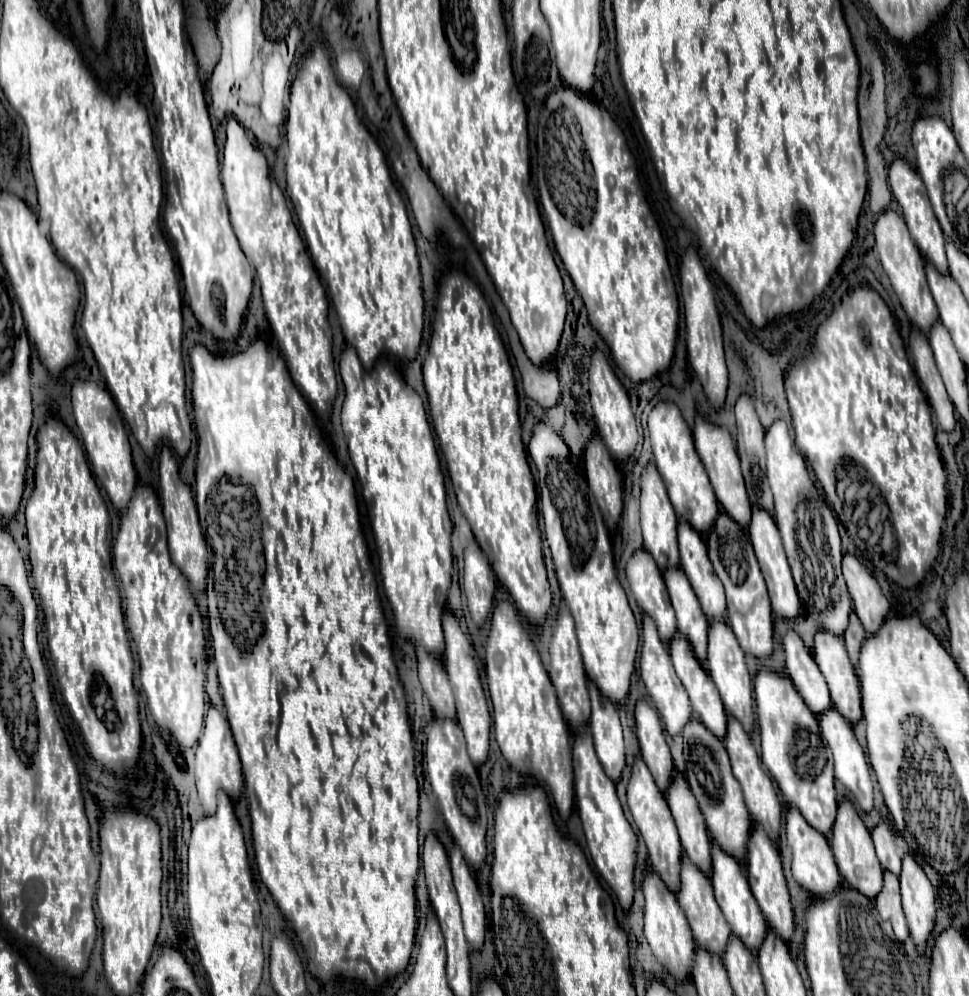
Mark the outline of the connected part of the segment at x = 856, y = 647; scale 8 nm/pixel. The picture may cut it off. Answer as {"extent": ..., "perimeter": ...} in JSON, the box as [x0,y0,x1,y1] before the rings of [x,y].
{"extent":[844,611,866,667],"perimeter":[[[852,611],[848,629],[844,631],[844,641],[846,641],[846,649],[848,649],[848,655],[850,655],[850,661],[854,663],[854,667],[858,663],[858,655],[860,655],[860,647],[862,647],[864,639],[866,639],[866,631],[864,631],[858,615]]]}

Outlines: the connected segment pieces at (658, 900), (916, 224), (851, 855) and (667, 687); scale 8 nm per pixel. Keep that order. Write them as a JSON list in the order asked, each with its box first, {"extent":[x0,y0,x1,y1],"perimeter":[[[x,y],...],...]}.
[{"extent":[642,871,696,979],"perimeter":[[[648,871],[642,879],[642,891],[646,897],[646,911],[644,911],[644,935],[648,939],[648,945],[654,953],[654,957],[676,977],[686,979],[692,963],[694,963],[694,951],[696,943],[692,939],[692,931],[688,927],[686,915],[680,909],[676,895],[666,887],[666,883],[660,879],[656,871]]]},{"extent":[888,159,948,273],"perimeter":[[[894,159],[894,163],[890,165],[890,173],[888,173],[888,183],[890,183],[890,189],[904,213],[904,219],[908,223],[908,229],[912,233],[912,239],[916,241],[920,253],[940,271],[940,273],[948,273],[948,263],[946,263],[946,251],[944,251],[944,233],[942,233],[942,227],[932,211],[932,205],[930,205],[930,199],[928,199],[928,193],[926,193],[926,187],[918,175],[916,169],[912,169],[906,161],[902,159]]]},{"extent":[830,799,884,899],"perimeter":[[[842,799],[840,805],[838,805],[838,815],[836,815],[836,823],[832,827],[832,843],[830,845],[832,845],[836,865],[840,869],[840,875],[844,877],[844,881],[852,889],[856,889],[862,895],[868,895],[870,899],[874,899],[882,889],[884,869],[882,869],[882,865],[878,861],[870,831],[866,829],[862,817],[858,815],[858,811],[856,811],[856,807],[854,807],[854,803],[850,799]]]},{"extent":[640,615,690,737],"perimeter":[[[644,615],[644,619],[642,619],[642,635],[644,635],[644,643],[642,643],[642,653],[640,653],[640,675],[666,725],[668,735],[674,737],[674,735],[682,733],[682,729],[690,721],[690,699],[688,699],[688,693],[684,691],[684,685],[680,683],[680,679],[676,679],[672,659],[668,659],[668,647],[660,641],[656,623],[648,615]]]}]

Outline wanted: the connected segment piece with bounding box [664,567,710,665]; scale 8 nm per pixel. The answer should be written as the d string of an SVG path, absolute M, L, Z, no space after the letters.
M670 567L664 571L664 581L676 611L678 631L688 637L698 661L706 665L706 647L708 647L708 619L698 603L698 597L682 571L682 567Z

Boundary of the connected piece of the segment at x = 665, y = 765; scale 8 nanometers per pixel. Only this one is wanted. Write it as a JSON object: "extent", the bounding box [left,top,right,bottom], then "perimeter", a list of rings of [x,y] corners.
{"extent":[636,699,674,791],"perimeter":[[[640,699],[636,703],[636,733],[638,733],[638,741],[640,741],[640,753],[648,765],[648,769],[652,771],[656,785],[666,791],[668,783],[670,783],[670,775],[674,771],[674,763],[672,763],[672,755],[666,743],[666,735],[664,735],[664,727],[662,721],[656,713],[656,709]]]}

